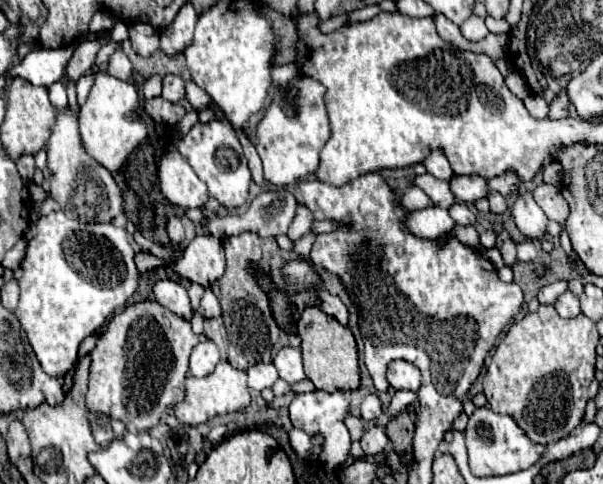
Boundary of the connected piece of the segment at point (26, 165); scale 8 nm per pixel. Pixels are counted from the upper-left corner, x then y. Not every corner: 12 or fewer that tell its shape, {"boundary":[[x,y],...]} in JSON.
{"boundary":[[23,155],[17,161],[17,171],[23,181],[33,181],[35,159]]}

